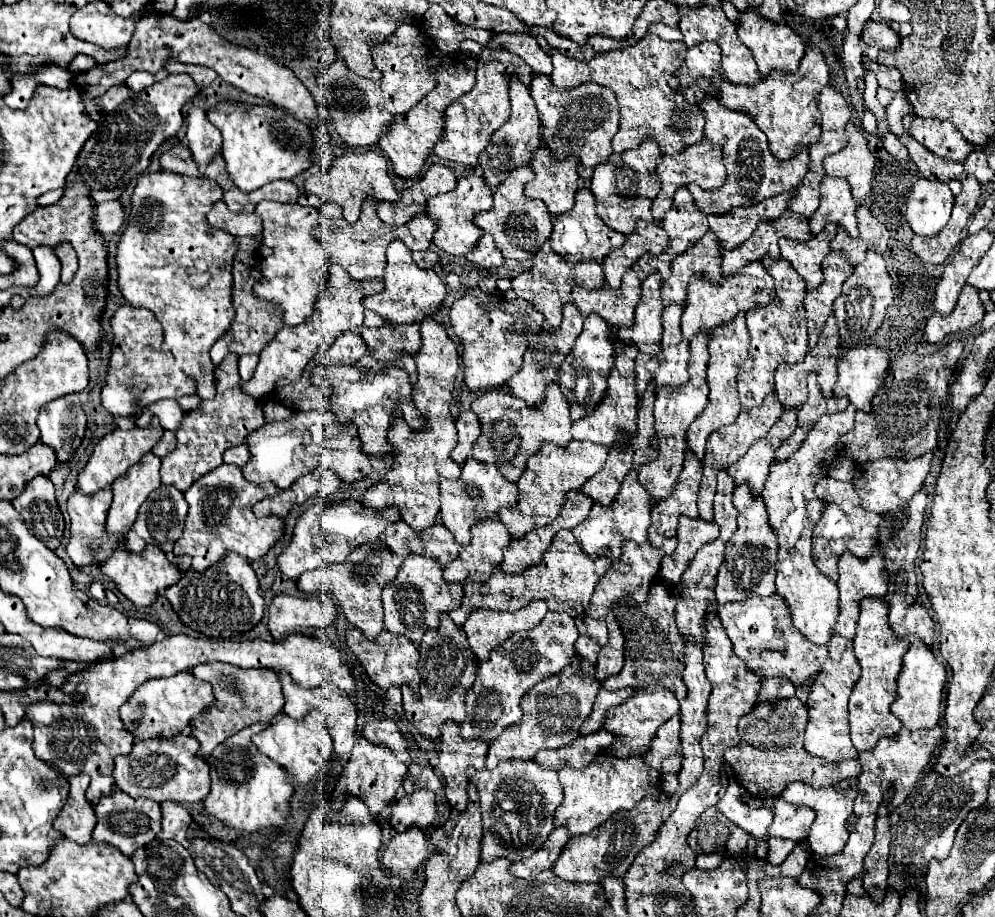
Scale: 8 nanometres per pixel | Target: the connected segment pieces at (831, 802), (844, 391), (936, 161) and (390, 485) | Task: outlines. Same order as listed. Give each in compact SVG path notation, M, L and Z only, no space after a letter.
M847 778L841 780L838 784L830 786L830 788L822 788L822 790L816 790L812 786L806 786L802 782L792 782L784 792L782 792L782 798L786 802L792 802L792 804L804 804L808 808L812 808L816 812L816 820L810 828L810 836L808 836L808 842L812 846L812 854L816 858L824 858L824 856L832 856L836 852L840 852L844 848L844 844L848 842L848 830L846 830L846 822L848 818L852 816L852 806L854 806L854 798L858 794L858 779Z
M858 346L838 360L834 396L846 396L858 410L870 412L872 398L890 372L890 360L878 346Z
M900 136L900 142L908 148L910 158L918 166L920 176L926 178L926 180L950 182L954 176L958 176L962 172L962 164L960 162L942 160L940 156L934 156L932 152L928 152L928 148L918 144L912 136Z
M432 318L424 320L420 324L422 332L422 352L416 356L418 364L418 382L412 388L412 398L420 414L426 418L426 430L424 432L412 432L400 416L394 418L392 430L390 430L390 444L394 446L394 464L392 470L386 474L386 480L372 486L364 496L362 504L370 510L384 510L388 506L396 506L402 514L402 520L414 530L422 532L424 528L436 524L436 516L440 510L438 500L438 484L440 478L456 480L460 478L460 466L454 464L450 458L452 448L456 446L456 426L454 418L450 416L450 398L454 390L454 380L458 372L458 352L456 344L446 334L446 328L438 322L432 322Z

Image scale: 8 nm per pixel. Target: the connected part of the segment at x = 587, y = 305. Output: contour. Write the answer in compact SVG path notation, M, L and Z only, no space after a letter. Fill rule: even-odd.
M630 268L624 278L622 286L618 290L600 288L600 290L586 290L586 288L574 288L574 304L578 306L580 314L588 316L596 312L602 316L612 328L620 326L632 326L634 324L634 308L640 300L640 280L636 276L636 270Z

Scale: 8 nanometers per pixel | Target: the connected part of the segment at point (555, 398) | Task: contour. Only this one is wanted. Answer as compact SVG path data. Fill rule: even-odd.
M550 384L544 402L538 408L528 408L524 400L512 398L508 394L508 388L500 386L476 398L472 402L472 412L480 418L482 424L482 434L474 444L472 458L480 462L496 464L496 468L500 468L500 472L514 484L526 470L528 458L534 456L534 452L538 452L544 444L568 446L568 442L572 440L570 410L558 384Z

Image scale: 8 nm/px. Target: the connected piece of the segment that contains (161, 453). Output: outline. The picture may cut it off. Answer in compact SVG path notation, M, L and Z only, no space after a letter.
M166 432L166 436L162 436L162 440L152 448L152 452L158 458L164 458L168 452L172 452L172 448L176 448L176 436L174 432Z

